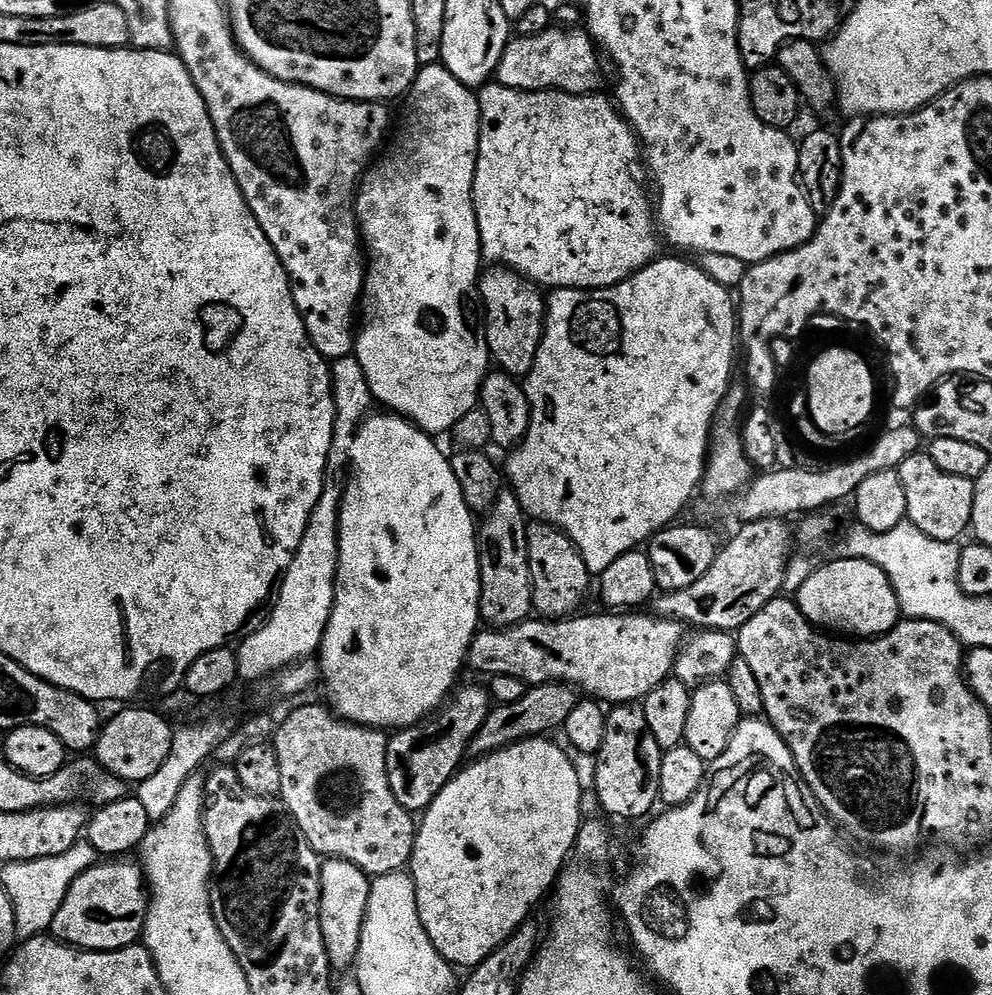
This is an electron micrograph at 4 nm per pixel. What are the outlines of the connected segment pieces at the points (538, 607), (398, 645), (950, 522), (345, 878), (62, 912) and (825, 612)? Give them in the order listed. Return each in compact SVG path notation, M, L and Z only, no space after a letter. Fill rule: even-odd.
M532 522L526 530L526 550L530 558L535 615L546 620L562 620L577 615L588 596L590 573L571 538L552 524Z
M383 414L384 416L369 415L356 430L356 435L352 437L347 445L348 451L348 485L343 485L342 495L340 497L340 523L338 525L340 533L338 534L338 564L336 566L336 593L334 594L334 606L330 614L330 622L324 631L324 640L320 644L318 653L318 663L320 666L320 674L322 677L322 689L328 695L326 701L327 707L335 712L341 720L348 721L349 724L363 724L365 728L378 728L381 730L399 730L408 728L411 724L416 724L419 720L432 715L437 708L450 696L457 687L456 679L460 676L460 671L465 671L466 661L468 658L468 647L472 644L472 639L476 636L478 629L481 627L480 619L480 545L478 543L478 524L474 519L474 514L466 506L466 498L462 498L462 486L458 486L458 478L454 478L454 470L452 469L452 461L444 452L435 444L433 437L427 432L423 432L416 424L411 424L409 420L403 416L395 414Z
M924 450L906 458L898 471L902 487L906 490L907 523L918 526L922 534L930 534L930 538L938 538L942 542L959 541L959 536L969 531L974 510L975 480L946 474L946 470L939 468L934 458L930 458Z
M328 858L321 863L320 926L333 969L351 969L355 965L369 883L369 876L350 862Z
M112 858L87 868L68 887L51 931L57 940L77 950L113 952L128 948L141 939L148 917L148 886L139 863L128 858Z
M832 558L829 564L817 567L806 582L795 592L794 599L802 610L802 614L811 624L832 634L843 634L848 638L871 638L885 636L902 619L898 594L894 594L894 586L890 586L890 578L874 562L865 560L841 560Z

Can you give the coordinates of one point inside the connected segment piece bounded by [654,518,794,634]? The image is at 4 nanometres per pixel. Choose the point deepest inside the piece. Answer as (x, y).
(748, 573)

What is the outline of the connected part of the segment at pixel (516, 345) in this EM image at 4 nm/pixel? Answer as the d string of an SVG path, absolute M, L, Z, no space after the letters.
M492 266L489 269L478 281L478 296L484 299L483 311L486 313L483 329L488 340L488 355L499 371L517 378L527 377L536 361L540 339L544 337L545 297L540 297L541 289L537 285L511 268Z

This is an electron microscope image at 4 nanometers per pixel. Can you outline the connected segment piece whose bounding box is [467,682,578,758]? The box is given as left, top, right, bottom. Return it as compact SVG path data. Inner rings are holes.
M553 682L529 687L528 692L518 698L518 702L496 704L489 711L486 722L482 722L482 730L478 730L478 734L474 734L470 742L467 755L472 758L488 756L506 746L516 744L519 740L547 737L555 728L556 731L563 729L566 718L570 718L570 710L574 710L577 702L578 692L571 684Z

